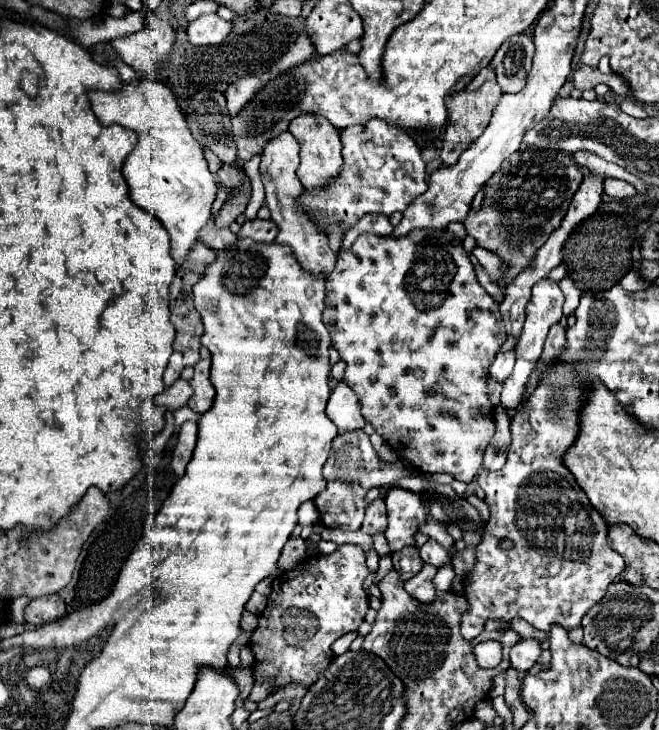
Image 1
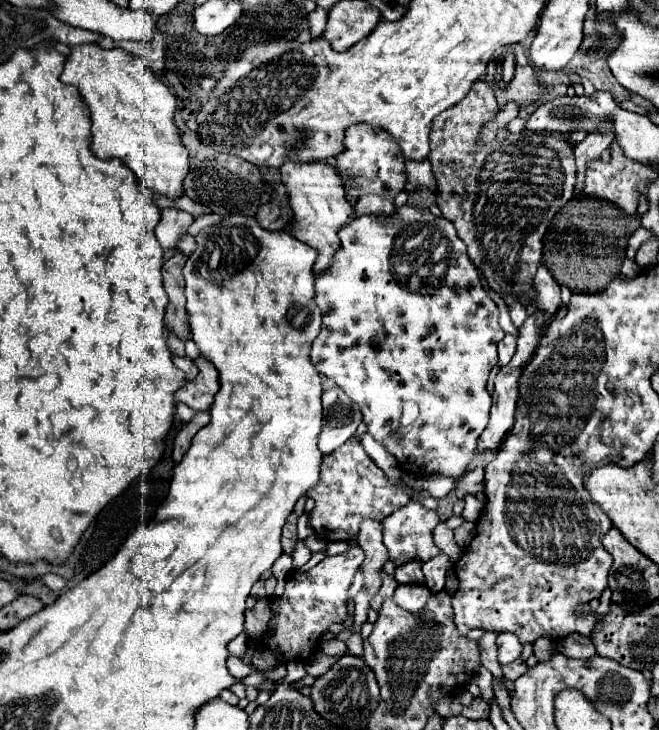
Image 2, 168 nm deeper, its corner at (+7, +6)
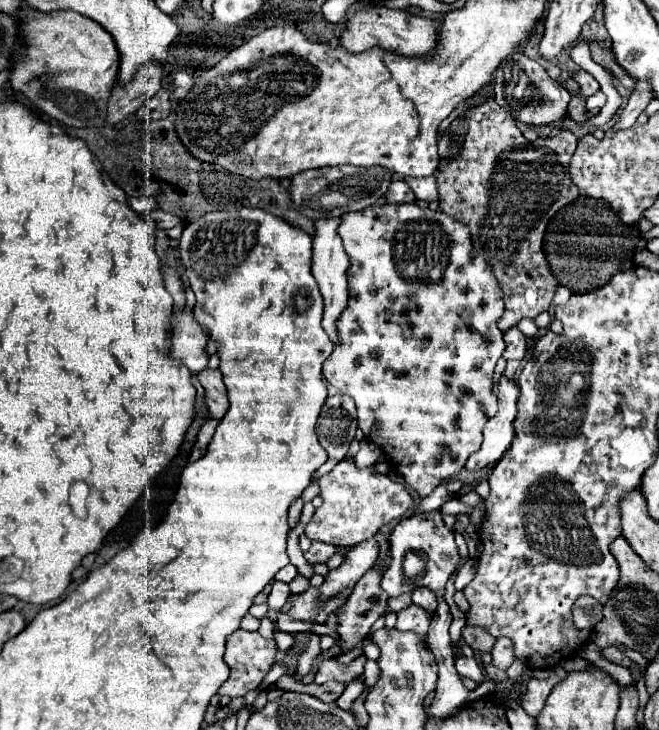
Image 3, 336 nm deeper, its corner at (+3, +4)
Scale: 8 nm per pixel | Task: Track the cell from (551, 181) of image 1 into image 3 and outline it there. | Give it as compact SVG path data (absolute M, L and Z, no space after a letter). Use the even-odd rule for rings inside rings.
M494 99L484 101L466 113L468 133L464 137L460 153L452 161L442 161L438 167L438 189L440 189L440 209L466 223L472 233L476 251L480 251L492 265L496 279L504 291L506 309L498 321L500 331L518 325L524 317L538 317L548 311L552 297L558 289L558 281L552 275L546 255L542 253L542 239L548 221L568 203L578 197L578 187L570 179L568 163L576 151L576 137L570 131L562 131L556 137L546 137L544 141L528 143L516 125L516 119L496 105Z

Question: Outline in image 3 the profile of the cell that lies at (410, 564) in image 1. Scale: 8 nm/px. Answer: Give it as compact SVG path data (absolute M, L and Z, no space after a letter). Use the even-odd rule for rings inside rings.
M426 587L416 589L416 591L412 593L412 601L414 601L416 605L424 607L424 609L428 611L428 615L434 615L434 611L436 611L436 595L432 595L430 589L426 589Z

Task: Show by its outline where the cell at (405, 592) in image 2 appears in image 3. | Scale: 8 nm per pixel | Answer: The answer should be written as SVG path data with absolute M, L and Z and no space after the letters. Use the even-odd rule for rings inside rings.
M410 605L398 613L396 629L400 629L400 631L414 631L416 635L420 635L420 639L426 639L428 625L430 625L428 611L424 611L422 607Z

